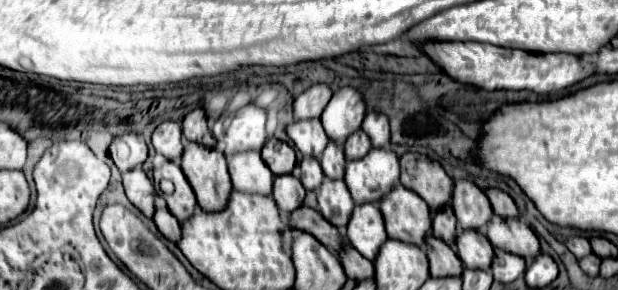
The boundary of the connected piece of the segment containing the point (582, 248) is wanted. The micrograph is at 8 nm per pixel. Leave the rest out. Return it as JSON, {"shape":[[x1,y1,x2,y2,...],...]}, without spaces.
{"shape":[[568,236,568,238,566,238,566,246,568,246,568,250,570,250,576,258,584,258,584,256,588,256,588,254,592,252,590,242,588,242,584,236]]}

